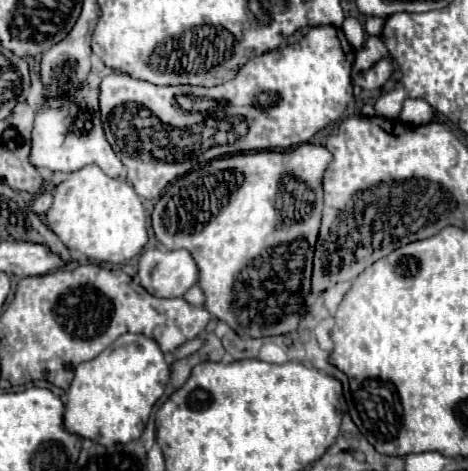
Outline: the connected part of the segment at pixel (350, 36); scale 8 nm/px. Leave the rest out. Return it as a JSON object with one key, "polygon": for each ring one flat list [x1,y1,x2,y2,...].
{"polygon":[[347,17,347,19,343,21,341,29,343,29,343,33,345,33,347,41,353,45,353,49,359,49,359,47,363,47,365,35,363,35,363,27,361,27,361,23,359,23,357,19,353,19,353,17]]}

